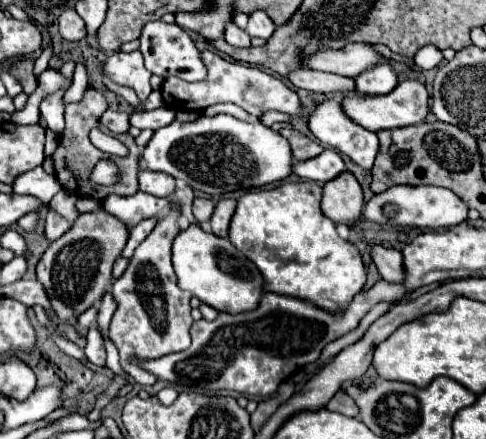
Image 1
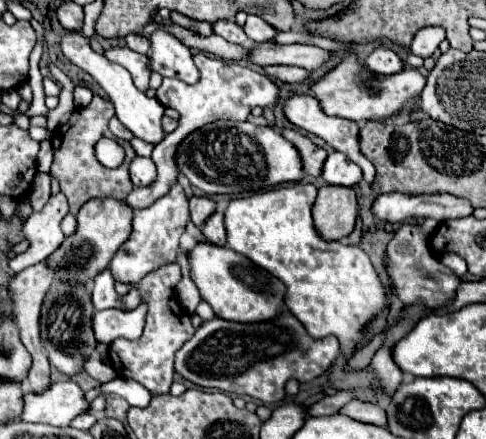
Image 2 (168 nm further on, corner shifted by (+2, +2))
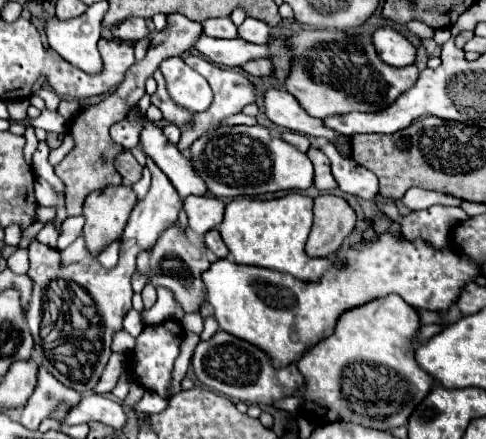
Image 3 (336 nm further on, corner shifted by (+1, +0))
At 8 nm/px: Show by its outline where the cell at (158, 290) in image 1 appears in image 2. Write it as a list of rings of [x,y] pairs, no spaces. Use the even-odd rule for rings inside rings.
[[[167,264],[151,274],[147,274],[137,288],[141,290],[141,298],[147,300],[149,312],[147,312],[147,322],[143,336],[135,342],[131,340],[115,340],[109,348],[109,358],[113,368],[121,378],[131,378],[143,384],[151,394],[169,394],[169,388],[173,384],[173,362],[175,362],[175,352],[195,334],[195,328],[189,320],[189,314],[177,304],[175,300],[175,284],[179,282],[181,272],[177,264]]]

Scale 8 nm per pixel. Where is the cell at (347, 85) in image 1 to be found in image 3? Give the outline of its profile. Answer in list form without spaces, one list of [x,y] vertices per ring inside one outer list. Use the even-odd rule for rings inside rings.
[[[252,60],[250,64],[244,64],[242,70],[250,76],[270,76],[274,72],[274,64],[272,60]]]

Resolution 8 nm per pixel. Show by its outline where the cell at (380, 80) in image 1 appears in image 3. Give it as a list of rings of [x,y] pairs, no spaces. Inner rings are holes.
[[[394,28],[376,30],[372,42],[374,42],[374,48],[384,64],[396,66],[396,68],[414,64],[414,56],[416,56],[414,46]]]

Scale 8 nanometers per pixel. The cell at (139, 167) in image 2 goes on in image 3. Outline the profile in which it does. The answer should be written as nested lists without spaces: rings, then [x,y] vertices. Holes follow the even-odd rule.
[[[124,150],[120,156],[116,156],[114,164],[116,164],[116,170],[124,178],[124,184],[132,186],[142,178],[142,166],[136,162],[136,158],[128,150]]]

